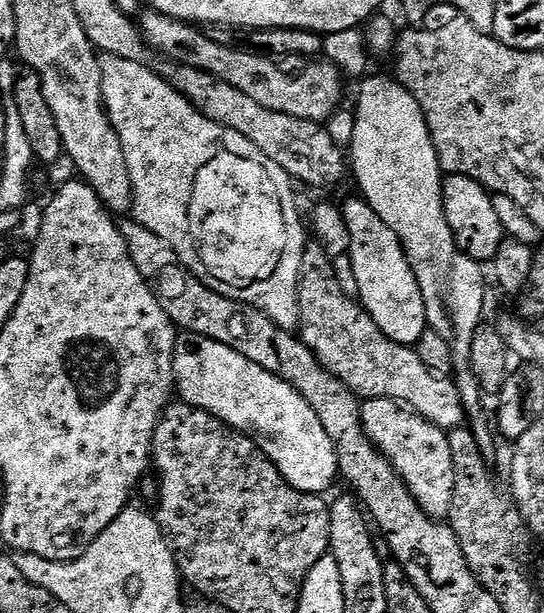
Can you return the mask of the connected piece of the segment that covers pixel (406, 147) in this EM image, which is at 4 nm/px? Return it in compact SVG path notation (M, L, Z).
M389 76L390 78L370 78L367 77L362 87L358 90L358 108L355 113L355 134L353 142L348 147L349 157L352 159L352 178L358 181L358 186L361 197L368 203L376 212L376 216L380 216L380 220L384 220L384 224L388 224L388 228L392 228L392 232L396 232L396 236L400 240L400 244L404 248L404 252L408 256L408 264L412 268L412 272L416 276L416 280L420 284L420 292L424 296L424 308L426 309L426 324L429 329L435 330L440 336L444 336L444 340L448 340L448 344L452 348L452 375L456 388L460 392L460 400L466 409L468 419L468 428L476 436L476 444L480 448L480 452L489 455L490 451L490 430L492 434L492 426L486 423L486 418L482 415L482 401L484 395L480 384L476 380L476 376L472 372L472 336L476 336L476 328L483 325L482 309L486 306L486 278L482 275L483 267L476 261L467 256L463 250L458 247L456 240L452 236L452 228L448 228L448 216L444 216L444 200L442 199L442 165L438 162L436 156L436 148L432 144L432 136L428 132L428 124L424 120L424 112L420 108L420 104L416 104L416 96L412 96L412 92L408 92L408 88L404 88L398 83L397 77Z

